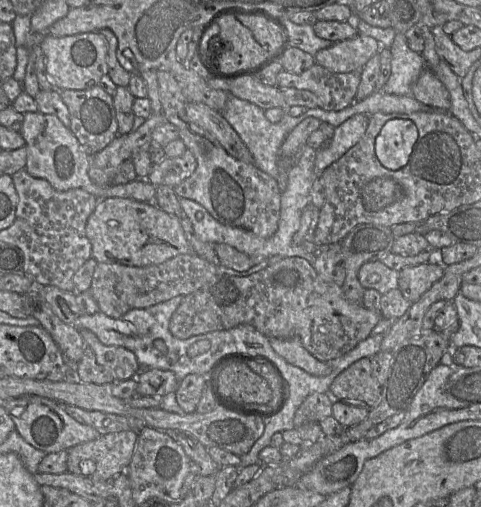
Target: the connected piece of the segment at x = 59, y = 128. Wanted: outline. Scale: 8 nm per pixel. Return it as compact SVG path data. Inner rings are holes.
M39 111L25 113L20 134L24 138L27 148L25 170L33 177L48 181L57 191L80 188L98 199L121 197L140 202L148 202L156 196L157 186L140 178L119 185L98 186L94 184L88 175L90 154L83 149L71 130L55 115Z

